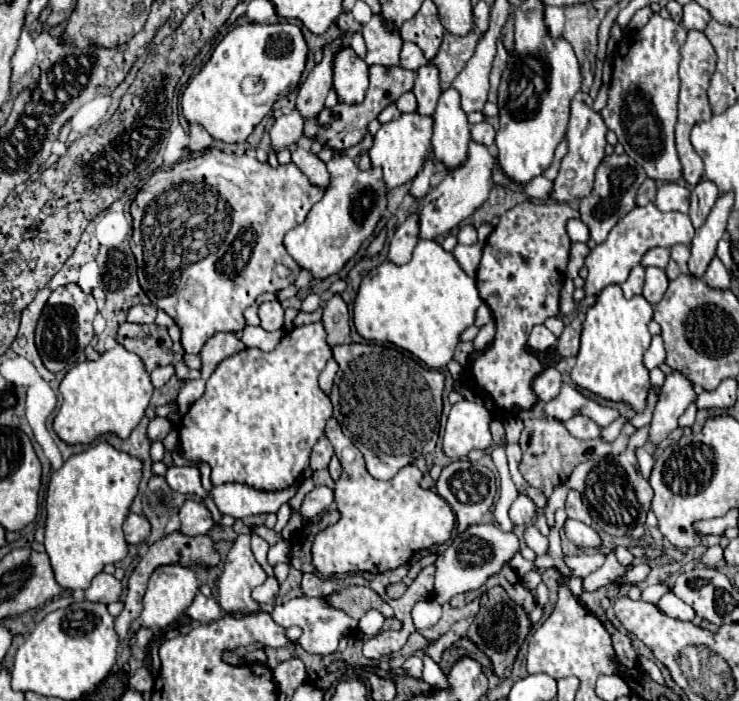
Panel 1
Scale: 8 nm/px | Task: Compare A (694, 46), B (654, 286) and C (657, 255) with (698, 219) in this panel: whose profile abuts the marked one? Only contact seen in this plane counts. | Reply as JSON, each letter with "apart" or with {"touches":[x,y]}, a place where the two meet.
{"A":{"touches":[697,182]},"B":"apart","C":"apart"}

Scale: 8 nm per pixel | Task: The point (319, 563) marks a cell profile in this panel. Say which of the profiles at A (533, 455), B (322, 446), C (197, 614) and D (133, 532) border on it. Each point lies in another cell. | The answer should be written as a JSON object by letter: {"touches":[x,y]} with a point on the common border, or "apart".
{"A":"apart","B":{"touches":[331,444]},"C":"apart","D":"apart"}

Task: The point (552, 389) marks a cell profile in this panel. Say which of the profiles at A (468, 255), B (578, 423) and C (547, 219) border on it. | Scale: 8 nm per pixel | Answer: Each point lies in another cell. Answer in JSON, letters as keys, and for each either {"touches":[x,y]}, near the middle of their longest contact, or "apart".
{"A":"apart","B":"apart","C":{"touches":[531,384]}}

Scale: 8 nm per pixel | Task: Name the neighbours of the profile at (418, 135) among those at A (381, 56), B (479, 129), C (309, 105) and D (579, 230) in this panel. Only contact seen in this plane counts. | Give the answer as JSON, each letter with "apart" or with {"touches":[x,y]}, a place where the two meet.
{"A":"apart","B":"apart","C":"apart","D":"apart"}

